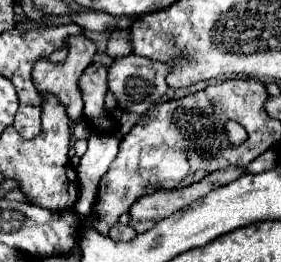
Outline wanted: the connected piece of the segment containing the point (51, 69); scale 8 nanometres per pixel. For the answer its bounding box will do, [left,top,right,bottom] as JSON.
[32,33,96,123]

